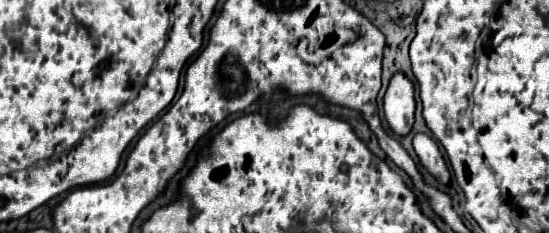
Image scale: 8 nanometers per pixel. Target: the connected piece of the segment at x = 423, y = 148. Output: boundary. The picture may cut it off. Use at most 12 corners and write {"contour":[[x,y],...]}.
{"contour":[[414,135],[420,163],[440,181],[450,181],[448,165],[438,143]]}

